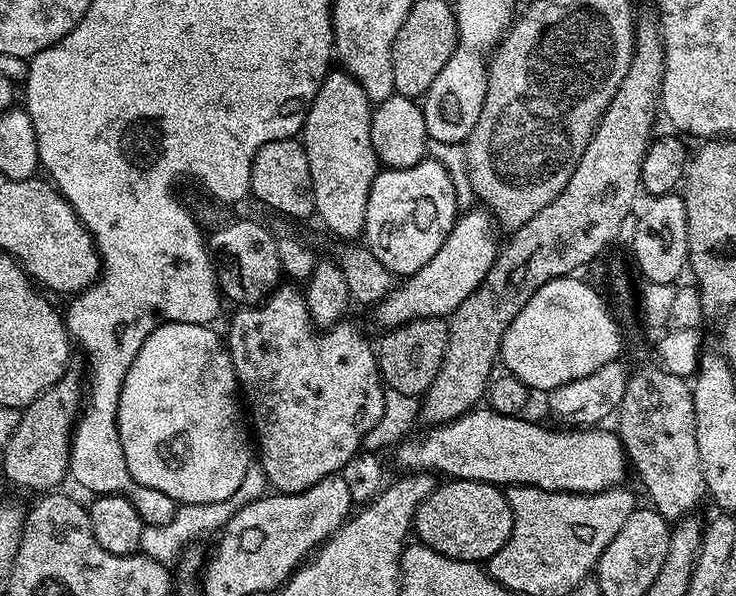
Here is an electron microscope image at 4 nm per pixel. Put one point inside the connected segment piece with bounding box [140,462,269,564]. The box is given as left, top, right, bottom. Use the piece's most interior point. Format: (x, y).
(167, 543)

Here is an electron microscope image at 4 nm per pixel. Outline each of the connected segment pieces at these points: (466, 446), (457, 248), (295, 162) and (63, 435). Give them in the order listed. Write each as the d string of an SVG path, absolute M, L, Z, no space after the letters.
M477 406L464 416L460 416L456 420L452 420L448 424L442 424L428 430L421 440L409 439L400 449L396 451L396 460L401 464L404 470L423 470L433 474L441 474L445 472L445 477L455 478L457 480L477 480L478 482L486 482L497 486L523 486L526 488L541 488L547 492L604 492L608 488L618 488L625 483L624 475L630 472L630 461L628 453L624 450L624 444L620 441L619 435L615 431L612 432L608 426L556 426L560 428L547 428L544 424L535 424L534 421L528 420L524 416L503 416L494 411L493 408L487 406Z
M480 206L457 215L456 225L450 230L446 242L438 246L438 254L434 254L426 266L401 279L392 293L375 305L376 320L381 324L381 329L391 330L399 324L431 316L451 317L456 308L462 306L470 294L474 294L482 278L490 274L490 266L494 266L498 251L495 227L492 213Z
M299 139L266 142L254 154L250 170L250 192L268 208L289 216L292 220L304 220L315 213L314 186L310 178L310 162L306 162L306 150Z
M75 370L65 372L64 376L54 386L50 386L34 402L30 402L19 413L20 421L4 448L4 476L16 488L29 488L35 494L48 494L61 487L60 483L69 479L68 463L72 453L72 437L76 422L80 418L82 405L86 400L86 384Z

